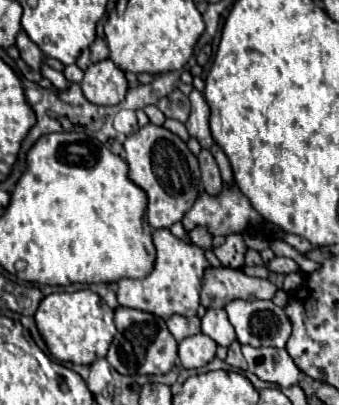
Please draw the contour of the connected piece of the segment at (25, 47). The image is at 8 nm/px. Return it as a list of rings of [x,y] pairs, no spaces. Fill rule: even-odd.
[[[20,30],[20,34],[16,36],[16,48],[20,50],[22,60],[24,60],[30,68],[34,68],[34,70],[38,70],[38,68],[40,68],[42,52],[40,52],[40,48],[38,48],[34,42],[30,42],[30,38],[26,36],[26,32],[24,32],[24,30]]]

